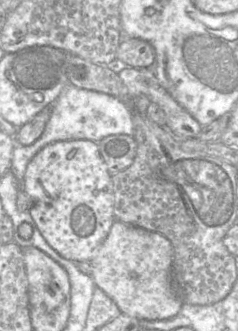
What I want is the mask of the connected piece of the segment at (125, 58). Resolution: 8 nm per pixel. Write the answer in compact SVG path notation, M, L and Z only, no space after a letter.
M123 38L117 49L116 58L106 66L118 73L124 67L153 68L155 59L155 49L148 41Z

